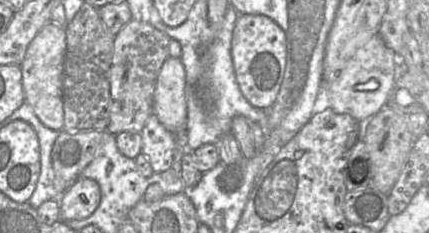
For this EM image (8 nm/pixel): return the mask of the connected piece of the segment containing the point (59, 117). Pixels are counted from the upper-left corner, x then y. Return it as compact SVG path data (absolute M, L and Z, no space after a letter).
M49 22L29 44L24 60L20 65L26 103L32 107L42 124L57 132L64 128L62 72L65 54L65 28Z

